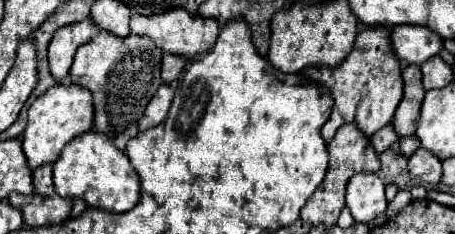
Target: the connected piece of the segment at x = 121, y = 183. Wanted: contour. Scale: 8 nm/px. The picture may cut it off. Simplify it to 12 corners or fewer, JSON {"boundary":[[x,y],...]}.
{"boundary":[[82,133],[54,163],[60,197],[130,211],[140,179],[108,137]]}

